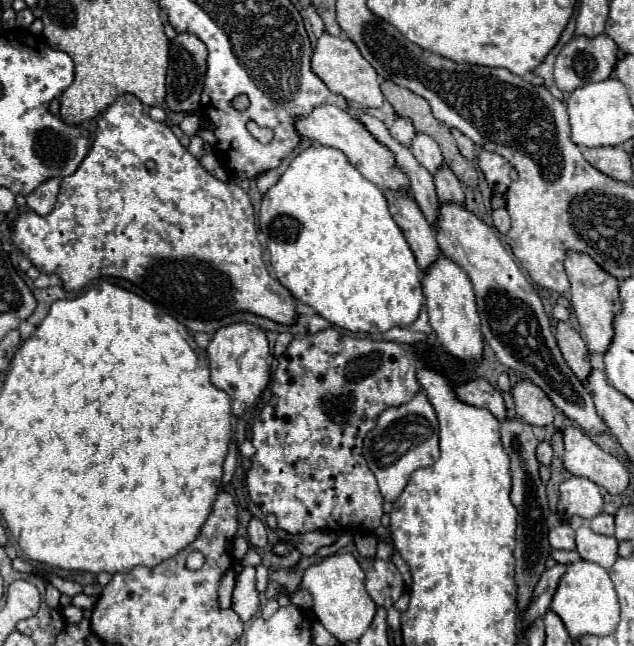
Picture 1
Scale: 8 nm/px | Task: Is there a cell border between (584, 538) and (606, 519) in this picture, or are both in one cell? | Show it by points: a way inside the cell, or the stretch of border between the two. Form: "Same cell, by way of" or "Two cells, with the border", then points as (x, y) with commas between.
Two cells, with the border (586, 523), (591, 527), (591, 530), (595, 532), (595, 534), (600, 534), (603, 536), (614, 536)

